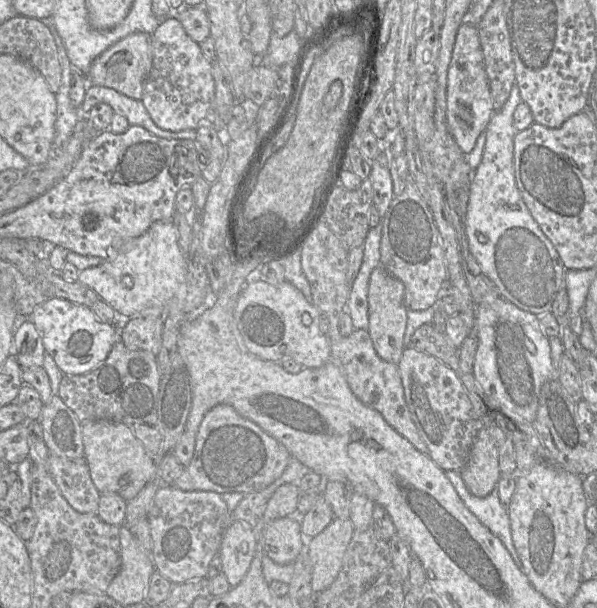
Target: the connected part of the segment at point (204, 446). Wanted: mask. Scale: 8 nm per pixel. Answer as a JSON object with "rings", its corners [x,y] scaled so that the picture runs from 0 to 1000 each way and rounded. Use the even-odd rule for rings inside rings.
{"rings":[[[365,664],[337,692],[323,752],[288,798],[307,808],[367,813],[436,809],[472,781],[487,752],[481,737],[434,699],[404,684],[387,666]]]}

